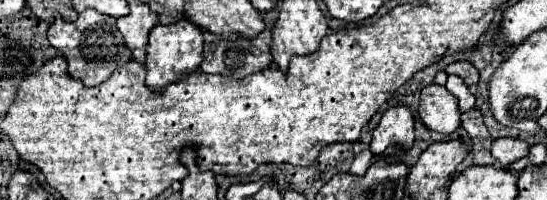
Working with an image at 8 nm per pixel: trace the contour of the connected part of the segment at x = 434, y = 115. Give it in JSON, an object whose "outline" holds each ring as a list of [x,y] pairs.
{"outline":[[[429,84],[421,90],[419,116],[423,124],[441,134],[451,134],[461,124],[459,100],[447,92],[445,86]]]}

